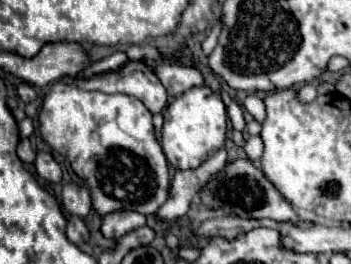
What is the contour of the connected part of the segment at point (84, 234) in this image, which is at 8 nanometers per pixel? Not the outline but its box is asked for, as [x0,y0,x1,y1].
[67,216,89,246]

